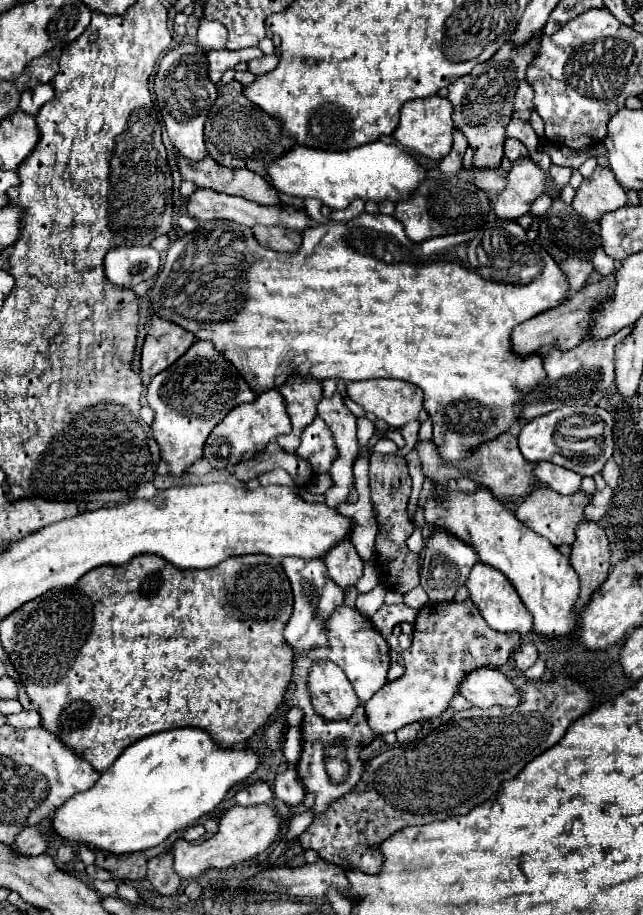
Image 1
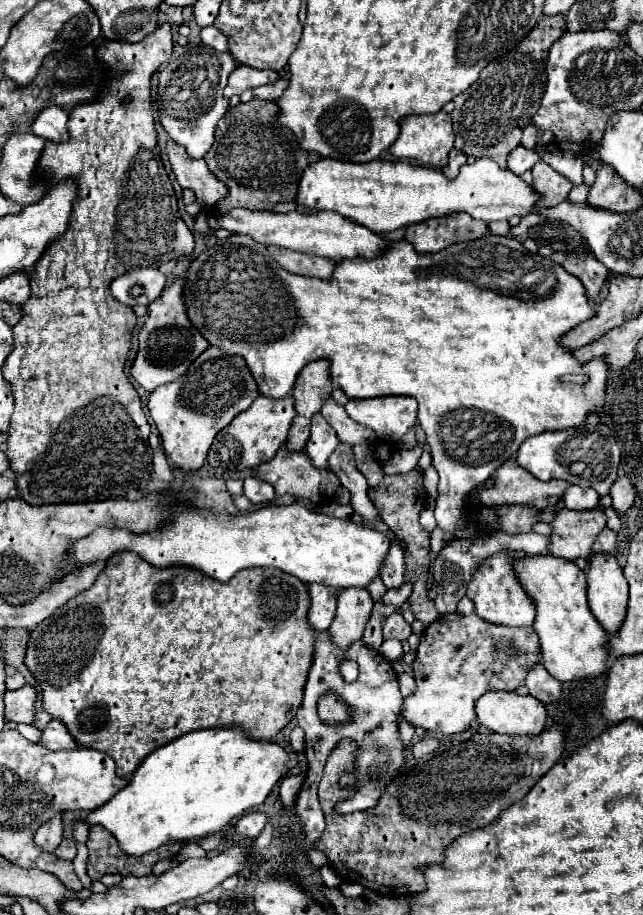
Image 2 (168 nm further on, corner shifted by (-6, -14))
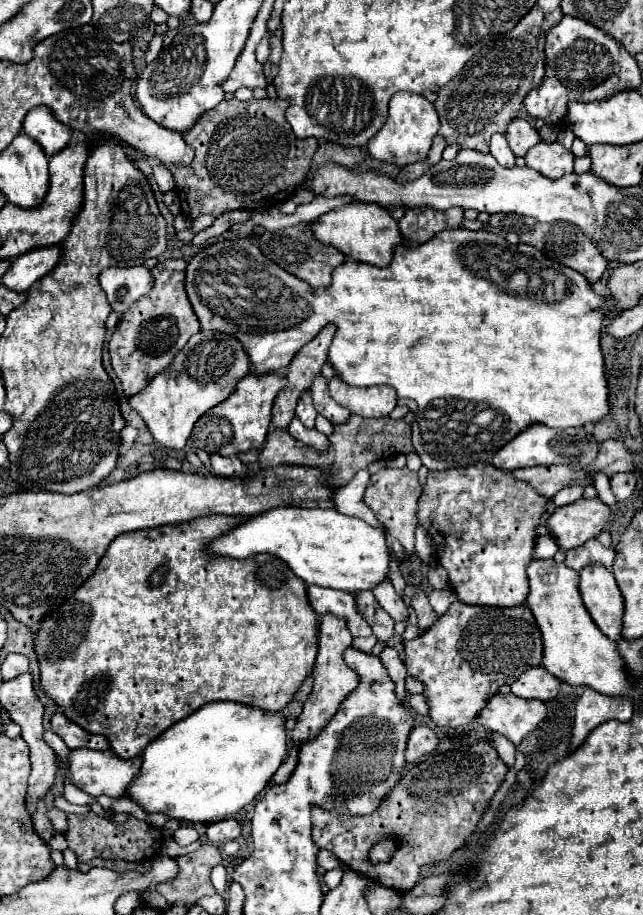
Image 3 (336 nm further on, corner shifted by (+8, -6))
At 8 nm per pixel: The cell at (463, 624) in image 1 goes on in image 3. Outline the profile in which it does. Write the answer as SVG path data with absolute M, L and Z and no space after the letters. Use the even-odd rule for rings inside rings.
M456 601L446 615L442 615L426 633L404 643L404 663L408 675L420 679L426 689L424 695L430 703L430 717L436 725L464 727L478 717L486 701L500 693L502 685L512 685L528 667L542 665L542 635L532 611L520 607L478 607Z

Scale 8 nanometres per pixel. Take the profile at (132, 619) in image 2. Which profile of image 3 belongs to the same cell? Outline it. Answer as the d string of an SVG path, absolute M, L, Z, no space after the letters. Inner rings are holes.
M208 515L208 517L200 517L200 519L194 519L194 521L188 521L188 523L180 523L180 525L164 525L164 527L156 527L156 529L140 529L140 531L130 531L130 533L124 533L124 535L118 535L108 551L104 553L104 557L100 559L94 575L70 597L70 603L68 603L68 609L62 609L62 611L56 611L52 613L48 619L44 619L38 629L36 629L36 653L38 653L38 659L40 659L40 687L64 709L70 709L70 711L64 711L68 715L68 719L72 719L76 725L80 725L82 729L86 731L92 731L92 733L102 733L104 737L108 737L110 741L110 747L112 751L122 757L122 759L132 759L132 757L138 757L142 755L142 751L146 749L146 745L150 741L154 741L160 733L164 733L168 727L172 727L174 723L182 721L184 717L192 715L196 709L200 709L202 705L210 703L210 701L238 701L238 703L246 703L246 705L256 705L264 711L282 711L296 695L298 687L302 685L302 681L312 673L312 667L314 667L314 661L316 661L316 653L318 653L318 627L320 627L320 617L312 611L310 603L308 603L308 595L306 595L306 583L302 579L298 579L292 569L278 557L272 557L272 555L256 555L256 557L248 557L248 559L232 559L232 557L222 557L222 555L204 555L204 547L212 541L212 539L218 539L220 535L226 535L228 531L232 531L236 525L240 525L244 519L242 517L228 517L228 515Z

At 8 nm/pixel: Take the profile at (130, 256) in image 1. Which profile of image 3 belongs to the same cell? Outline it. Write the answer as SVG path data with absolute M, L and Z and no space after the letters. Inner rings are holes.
M144 265L138 267L108 267L100 273L100 285L108 295L112 311L124 313L142 295L152 291L154 279Z

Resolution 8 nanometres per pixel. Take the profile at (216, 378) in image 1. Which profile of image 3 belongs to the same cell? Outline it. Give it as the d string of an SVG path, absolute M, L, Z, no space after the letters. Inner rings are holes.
M200 331L194 337L190 337L186 347L182 347L178 351L176 359L172 359L172 363L164 371L160 371L150 381L148 387L144 387L140 393L132 395L128 399L128 403L134 411L140 413L140 417L146 421L146 425L150 427L150 431L158 443L172 447L172 449L184 449L184 445L192 433L192 427L200 419L200 415L204 415L208 409L212 409L214 405L228 399L228 395L234 391L238 379L242 375L246 375L248 371L250 371L248 355L236 337L230 337L220 331Z

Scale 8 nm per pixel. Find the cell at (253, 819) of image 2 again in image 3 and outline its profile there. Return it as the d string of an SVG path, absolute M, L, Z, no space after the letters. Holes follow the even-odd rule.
M222 819L216 823L210 823L206 829L206 839L214 845L222 845L226 841L232 841L240 835L240 823L234 819Z

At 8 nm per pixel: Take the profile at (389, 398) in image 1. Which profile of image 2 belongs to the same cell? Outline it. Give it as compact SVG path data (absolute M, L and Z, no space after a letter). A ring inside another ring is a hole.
M376 397L350 399L346 413L376 431L378 437L400 441L418 421L418 403L412 397Z

